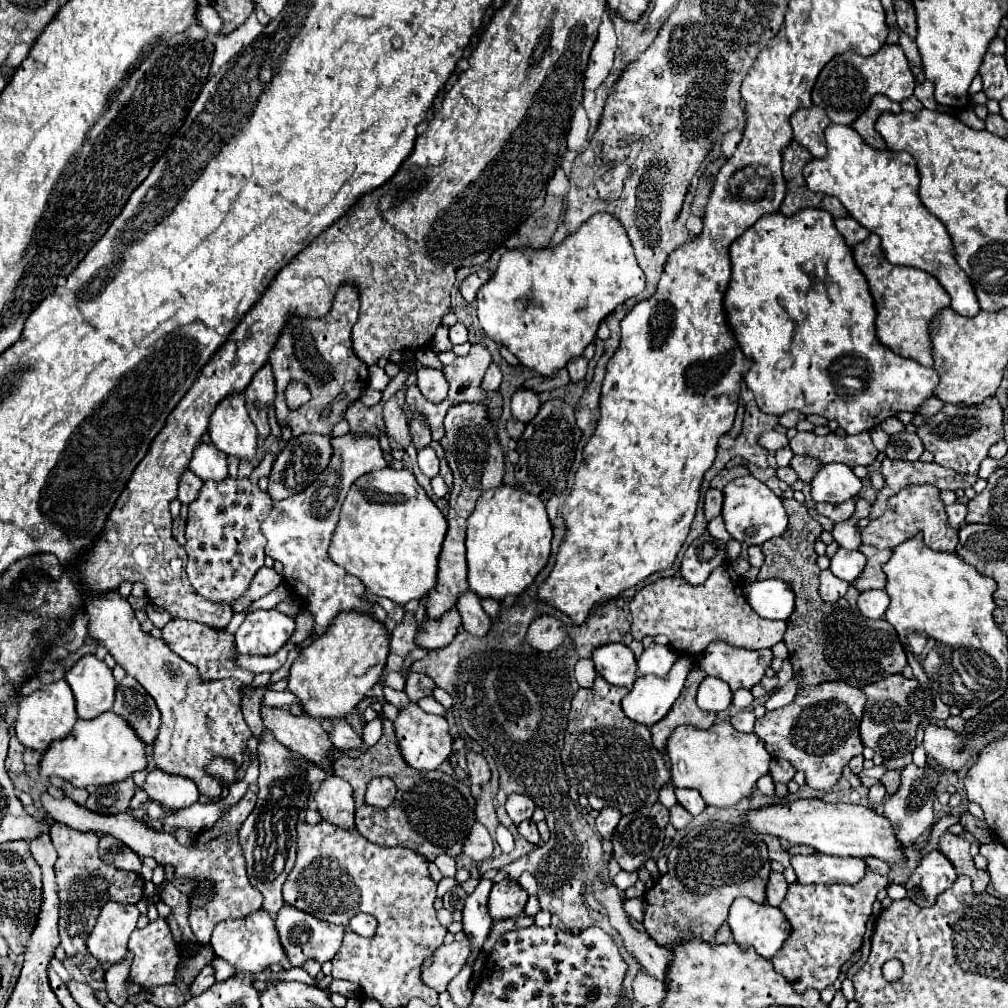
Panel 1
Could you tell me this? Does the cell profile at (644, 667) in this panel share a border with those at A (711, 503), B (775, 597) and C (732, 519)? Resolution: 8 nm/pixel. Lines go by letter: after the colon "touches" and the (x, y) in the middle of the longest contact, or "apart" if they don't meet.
A: apart
B: apart
C: apart

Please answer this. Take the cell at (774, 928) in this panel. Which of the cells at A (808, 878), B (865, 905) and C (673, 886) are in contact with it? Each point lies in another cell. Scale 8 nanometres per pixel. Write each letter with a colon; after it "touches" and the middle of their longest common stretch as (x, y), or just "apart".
A: apart
B: touches (787, 935)
C: touches (741, 896)

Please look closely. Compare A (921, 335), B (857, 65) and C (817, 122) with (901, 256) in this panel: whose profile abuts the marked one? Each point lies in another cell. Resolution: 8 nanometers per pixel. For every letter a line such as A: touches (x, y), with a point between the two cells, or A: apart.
A: touches (914, 267)
B: touches (840, 123)
C: touches (824, 143)

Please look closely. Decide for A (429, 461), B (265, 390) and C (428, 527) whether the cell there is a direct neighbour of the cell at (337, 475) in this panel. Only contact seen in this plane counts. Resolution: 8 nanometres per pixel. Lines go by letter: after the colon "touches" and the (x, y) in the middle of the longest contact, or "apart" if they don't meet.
A: apart
B: apart
C: touches (337, 525)

